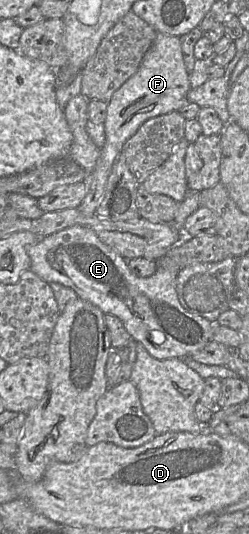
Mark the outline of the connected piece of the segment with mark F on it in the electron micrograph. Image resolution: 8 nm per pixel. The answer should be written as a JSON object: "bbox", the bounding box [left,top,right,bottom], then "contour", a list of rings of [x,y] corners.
{"bbox":[78,33,190,217],"contour":[[[158,33],[154,43],[144,55],[138,71],[114,92],[108,102],[107,117],[104,123],[106,142],[101,148],[93,172],[83,181],[86,186],[86,195],[78,207],[83,215],[87,217],[96,215],[96,210],[104,196],[112,167],[126,141],[148,119],[172,111],[179,111],[181,107],[188,103],[187,94],[190,89],[190,73],[184,63],[181,38]]]}

